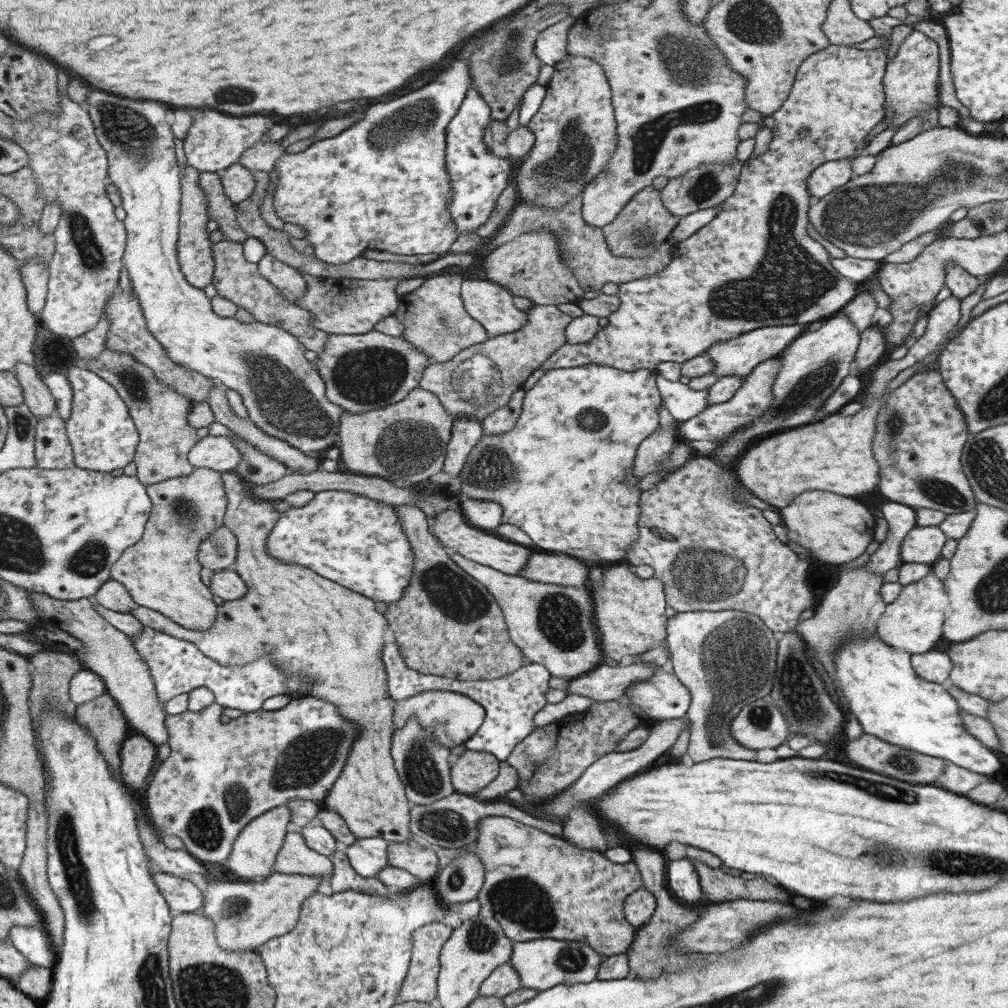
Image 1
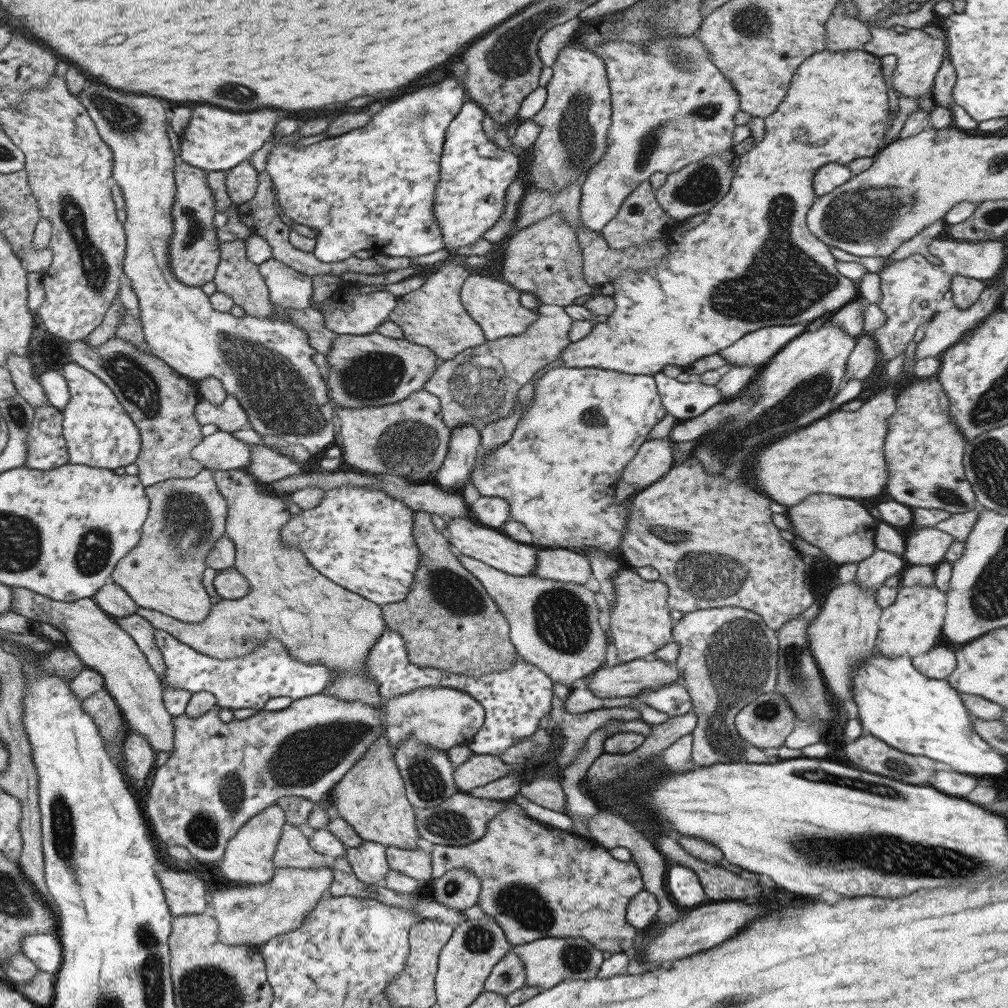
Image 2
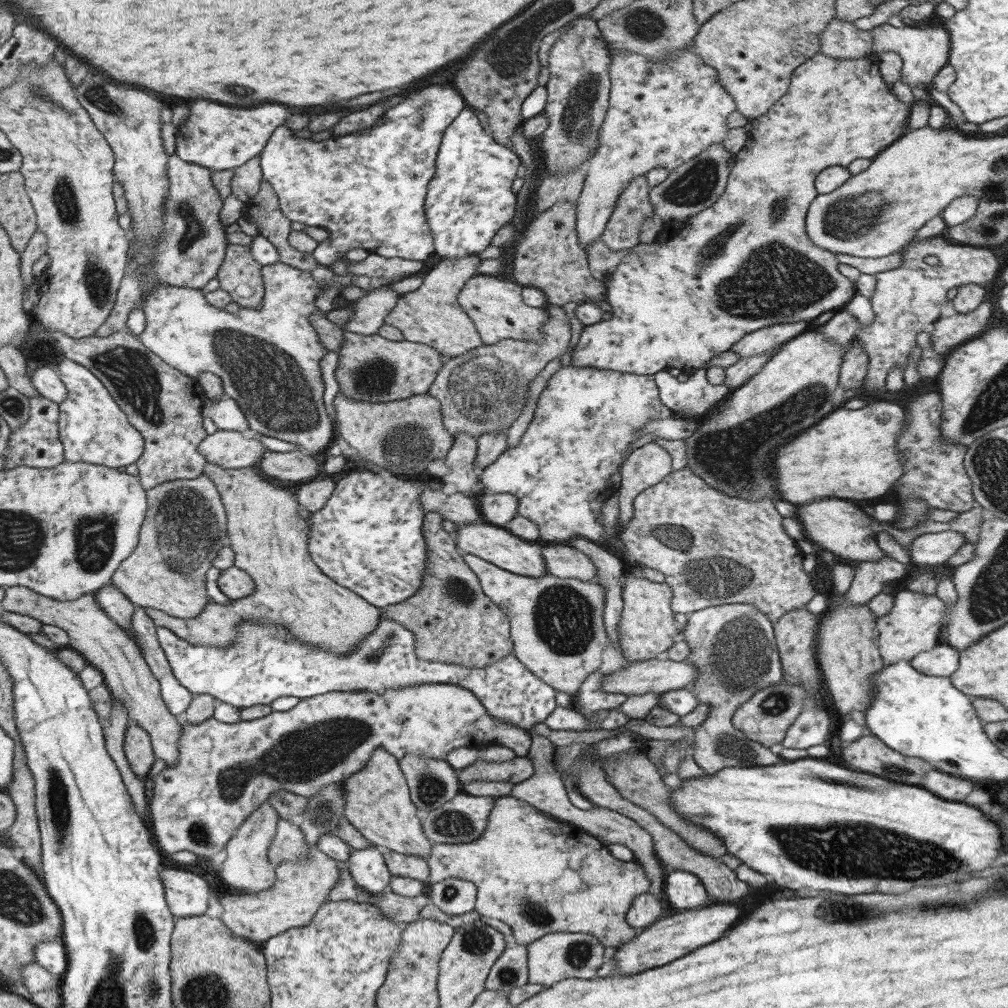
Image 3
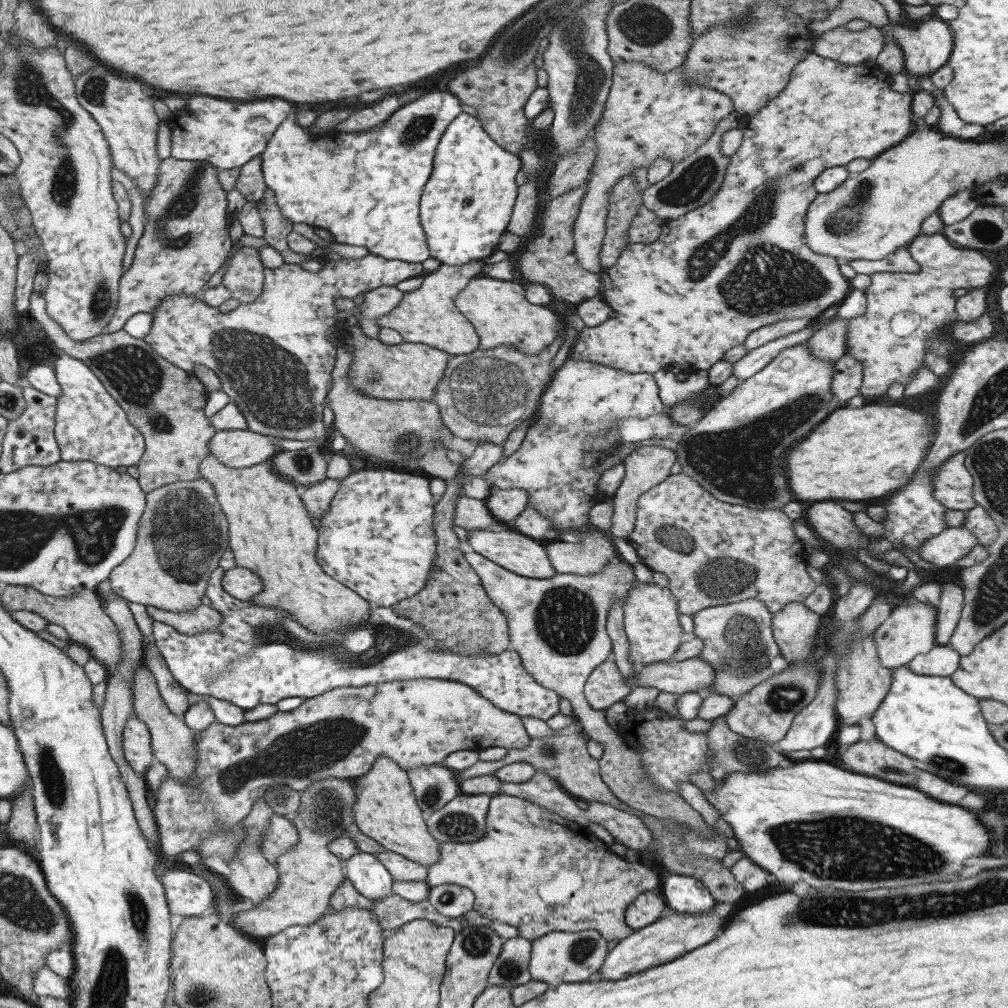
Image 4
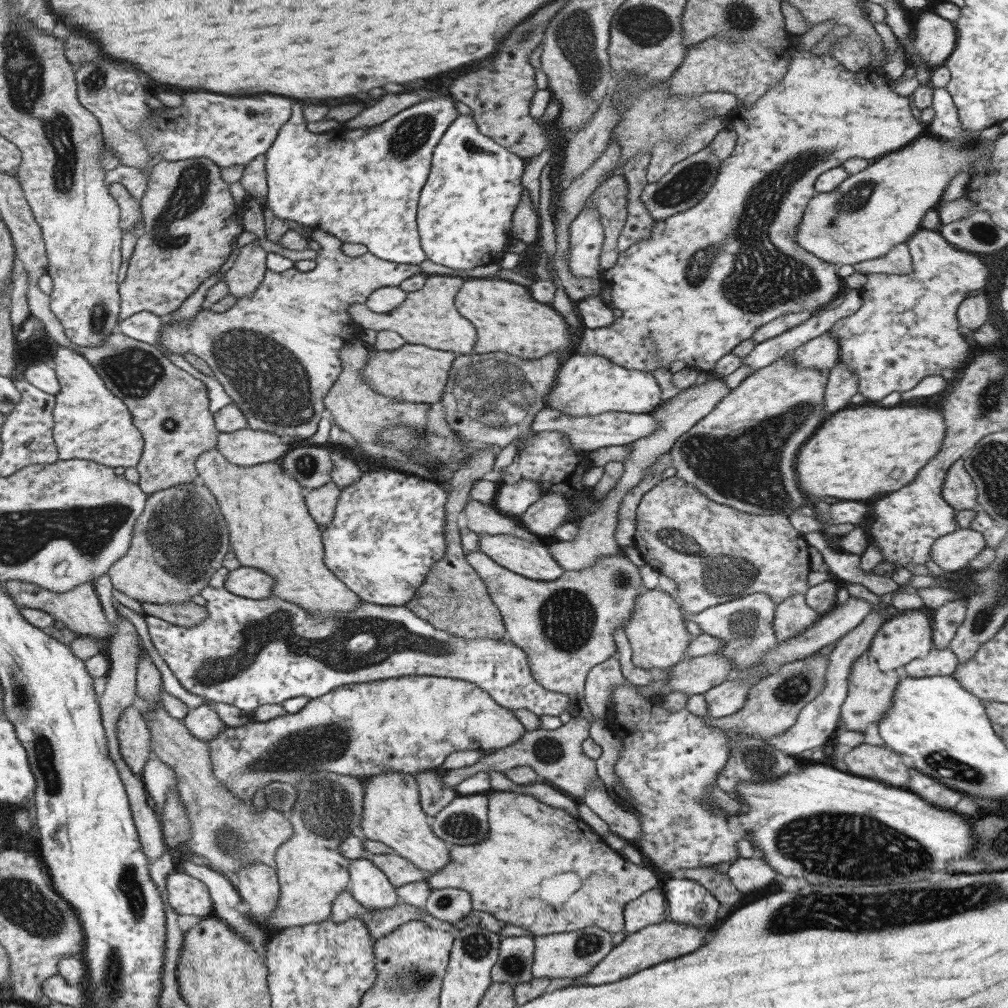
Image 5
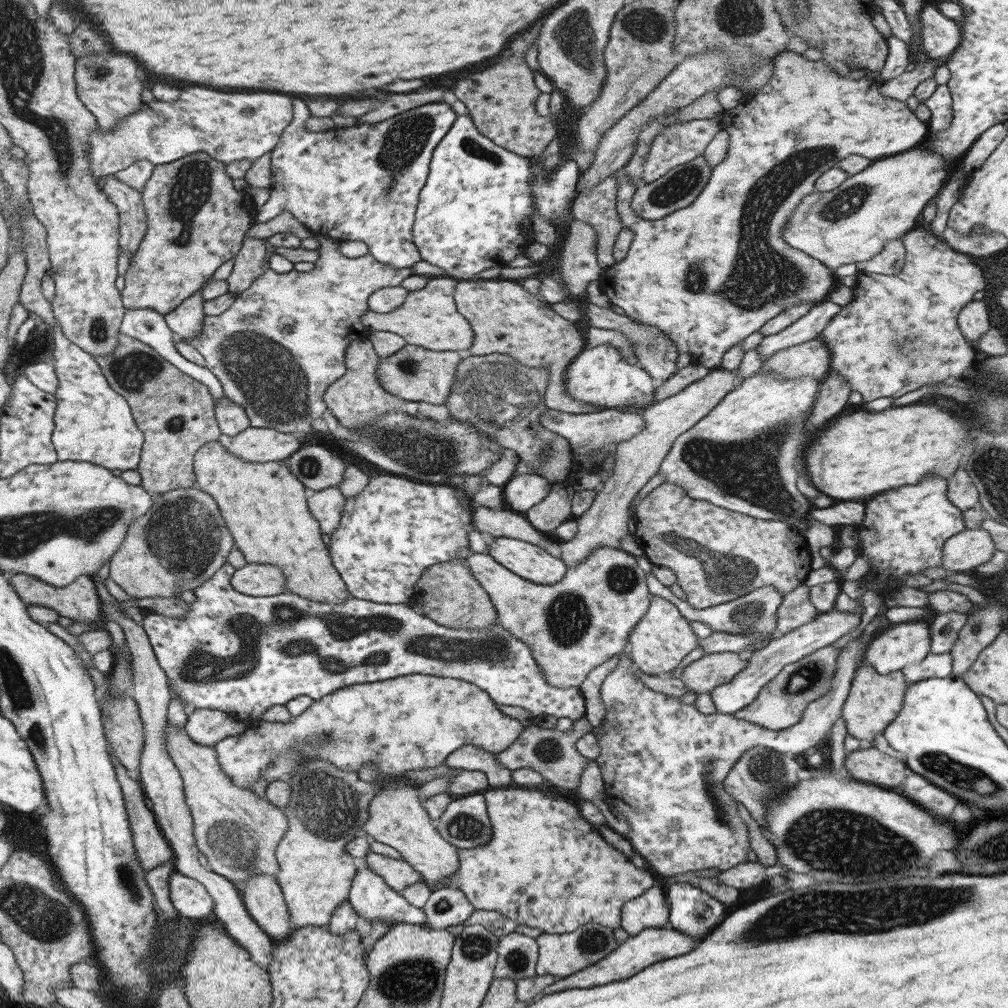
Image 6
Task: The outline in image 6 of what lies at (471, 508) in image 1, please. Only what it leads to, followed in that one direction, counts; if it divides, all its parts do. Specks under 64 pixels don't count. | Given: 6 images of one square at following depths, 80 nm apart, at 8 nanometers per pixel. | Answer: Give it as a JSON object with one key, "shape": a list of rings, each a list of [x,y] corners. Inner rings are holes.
{"shape":[[[539,474],[513,475],[502,486],[502,497],[507,510],[523,514],[534,504],[541,502],[552,484]]]}

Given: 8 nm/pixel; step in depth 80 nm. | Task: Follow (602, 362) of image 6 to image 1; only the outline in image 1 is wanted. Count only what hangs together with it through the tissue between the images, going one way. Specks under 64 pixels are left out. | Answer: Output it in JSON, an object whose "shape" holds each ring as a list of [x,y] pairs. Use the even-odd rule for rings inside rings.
{"shape":[[[595,363],[577,365],[571,368],[555,368],[546,370],[529,390],[524,391],[521,411],[514,425],[507,431],[494,435],[481,435],[478,443],[473,446],[462,464],[459,474],[460,496],[468,496],[473,500],[490,500],[501,507],[501,522],[512,524],[520,528],[532,541],[532,546],[539,547],[543,552],[561,553],[585,561],[590,565],[606,564],[621,560],[626,555],[626,548],[637,539],[638,516],[637,506],[640,490],[638,478],[632,475],[633,461],[639,443],[649,436],[657,427],[657,412],[660,408],[660,395],[655,387],[655,371],[637,369],[636,371],[622,371]]]}

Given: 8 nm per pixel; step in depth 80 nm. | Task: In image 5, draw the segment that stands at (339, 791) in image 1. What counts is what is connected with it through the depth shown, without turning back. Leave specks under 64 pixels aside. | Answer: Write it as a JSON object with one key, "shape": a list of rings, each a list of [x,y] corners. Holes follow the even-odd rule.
{"shape":[[[214,446],[203,451],[195,459],[197,482],[205,485],[214,496],[220,513],[226,522],[230,550],[240,566],[260,569],[272,576],[273,586],[270,596],[286,600],[306,610],[308,614],[329,618],[333,614],[353,612],[362,600],[351,592],[337,577],[325,568],[321,527],[309,516],[304,497],[299,493],[301,485],[293,480],[280,465],[279,461],[237,466],[225,460]],[[141,602],[141,608],[146,616],[155,616],[169,624],[191,628],[194,624],[199,624],[208,612],[204,606],[199,606],[191,602],[180,602],[179,604],[151,604]],[[381,772],[377,776],[362,778],[364,782],[363,810],[361,810],[361,836],[381,841],[396,855],[420,868],[426,877],[449,862],[448,845],[433,834],[427,825],[426,815],[421,811],[418,789],[414,776],[399,772]]]}

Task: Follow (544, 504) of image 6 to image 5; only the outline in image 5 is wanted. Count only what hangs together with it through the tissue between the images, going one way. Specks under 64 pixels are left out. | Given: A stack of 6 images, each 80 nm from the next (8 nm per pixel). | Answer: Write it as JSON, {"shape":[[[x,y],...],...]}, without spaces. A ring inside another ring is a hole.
{"shape":[[[541,494],[516,518],[531,534],[545,537],[566,522],[567,509],[566,500],[560,494]]]}

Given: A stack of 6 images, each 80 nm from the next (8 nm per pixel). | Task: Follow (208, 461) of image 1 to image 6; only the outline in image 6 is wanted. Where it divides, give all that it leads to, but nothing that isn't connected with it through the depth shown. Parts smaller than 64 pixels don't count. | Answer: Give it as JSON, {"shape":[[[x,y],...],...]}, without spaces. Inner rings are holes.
{"shape":[[[247,427],[235,434],[235,436],[227,436],[220,434],[218,443],[230,452],[233,456],[240,458],[243,462],[275,462],[285,460],[300,448],[301,440],[297,439],[293,433],[277,432],[273,428],[253,428]]]}

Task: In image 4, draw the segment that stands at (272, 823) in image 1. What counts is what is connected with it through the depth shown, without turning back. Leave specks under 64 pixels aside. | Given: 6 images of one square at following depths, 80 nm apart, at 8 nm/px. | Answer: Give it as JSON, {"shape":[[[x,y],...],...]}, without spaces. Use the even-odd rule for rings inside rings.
{"shape":[[[262,794],[254,801],[249,813],[244,817],[241,825],[244,826],[244,837],[236,846],[230,861],[227,863],[229,874],[223,877],[227,880],[229,888],[239,897],[248,898],[252,904],[264,901],[267,895],[277,886],[277,872],[274,865],[269,864],[268,860],[262,855],[260,849],[260,842],[262,841],[262,834],[269,826],[269,817],[272,811],[265,804]]]}

